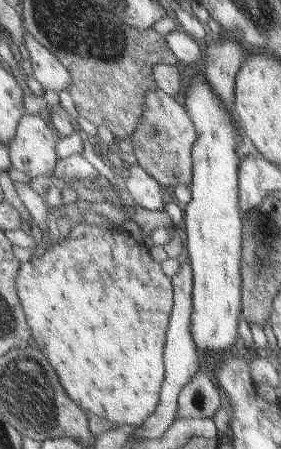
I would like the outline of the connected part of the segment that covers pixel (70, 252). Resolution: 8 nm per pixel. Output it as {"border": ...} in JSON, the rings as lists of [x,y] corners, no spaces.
{"border":[[[77,221],[72,231],[66,237],[59,240],[52,247],[44,250],[41,255],[33,255],[29,260],[20,264],[20,274],[16,285],[20,295],[24,311],[28,317],[28,323],[32,329],[32,336],[37,340],[39,348],[45,352],[45,356],[53,362],[61,378],[62,385],[69,392],[69,396],[81,405],[89,414],[95,414],[107,423],[115,426],[140,426],[157,410],[160,403],[160,394],[166,379],[166,366],[163,358],[165,342],[168,342],[168,328],[171,326],[172,312],[176,304],[174,282],[162,268],[161,263],[155,262],[148,254],[147,246],[142,241],[135,240],[131,234],[122,231],[121,228],[106,230],[97,224],[86,221]]]}

